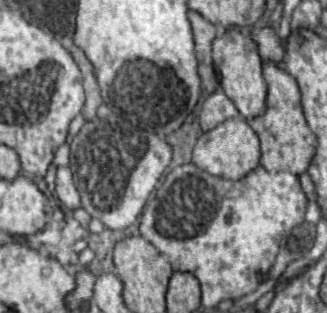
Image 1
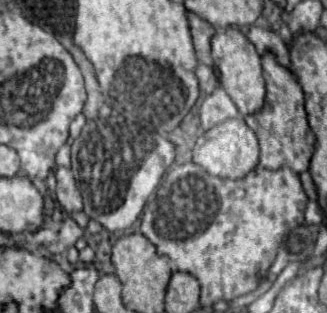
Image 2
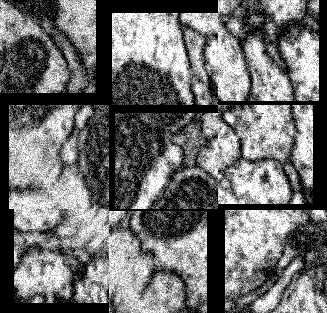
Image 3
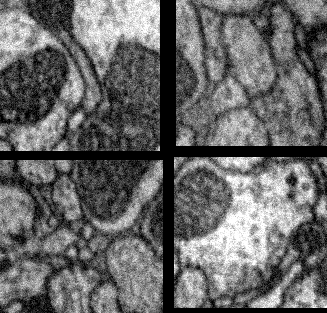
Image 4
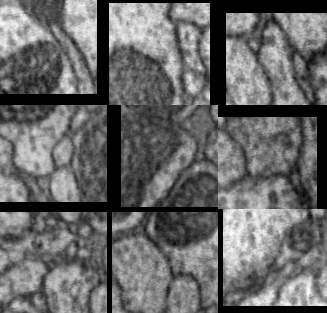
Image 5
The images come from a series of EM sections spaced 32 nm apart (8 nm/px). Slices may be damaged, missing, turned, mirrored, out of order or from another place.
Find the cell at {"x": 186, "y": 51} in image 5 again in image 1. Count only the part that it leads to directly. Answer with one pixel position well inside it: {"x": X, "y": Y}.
{"x": 204, "y": 32}

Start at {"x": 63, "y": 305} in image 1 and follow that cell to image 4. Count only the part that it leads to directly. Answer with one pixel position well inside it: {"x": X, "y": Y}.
{"x": 27, "y": 279}

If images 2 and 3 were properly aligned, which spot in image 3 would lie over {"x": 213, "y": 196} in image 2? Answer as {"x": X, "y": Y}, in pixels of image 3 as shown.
{"x": 217, "y": 199}

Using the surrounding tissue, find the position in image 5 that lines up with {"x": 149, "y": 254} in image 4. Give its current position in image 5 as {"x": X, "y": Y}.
{"x": 153, "y": 254}

